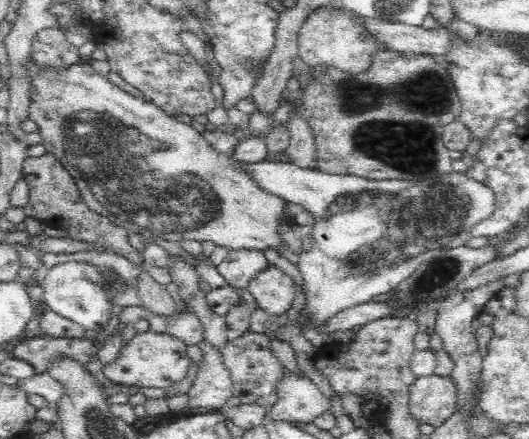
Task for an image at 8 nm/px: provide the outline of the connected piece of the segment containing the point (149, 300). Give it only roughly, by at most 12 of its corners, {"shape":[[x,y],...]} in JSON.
{"shape":[[140,273],[138,298],[144,308],[163,319],[179,309],[166,285]]}

